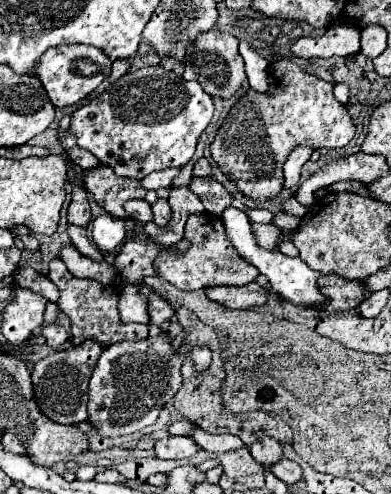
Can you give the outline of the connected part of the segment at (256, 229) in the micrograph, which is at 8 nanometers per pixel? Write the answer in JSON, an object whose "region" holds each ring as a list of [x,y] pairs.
{"region":[[[253,223],[253,235],[257,239],[257,245],[265,247],[265,249],[279,249],[279,241],[283,239],[281,229],[275,227],[273,223],[269,223],[269,225]]]}

